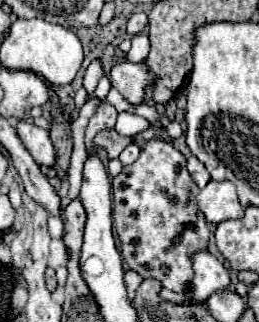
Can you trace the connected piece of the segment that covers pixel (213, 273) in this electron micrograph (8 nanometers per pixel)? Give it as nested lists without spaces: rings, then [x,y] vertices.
[[[209,251],[193,255],[193,303],[203,303],[215,291],[227,291],[231,287],[229,271]]]

